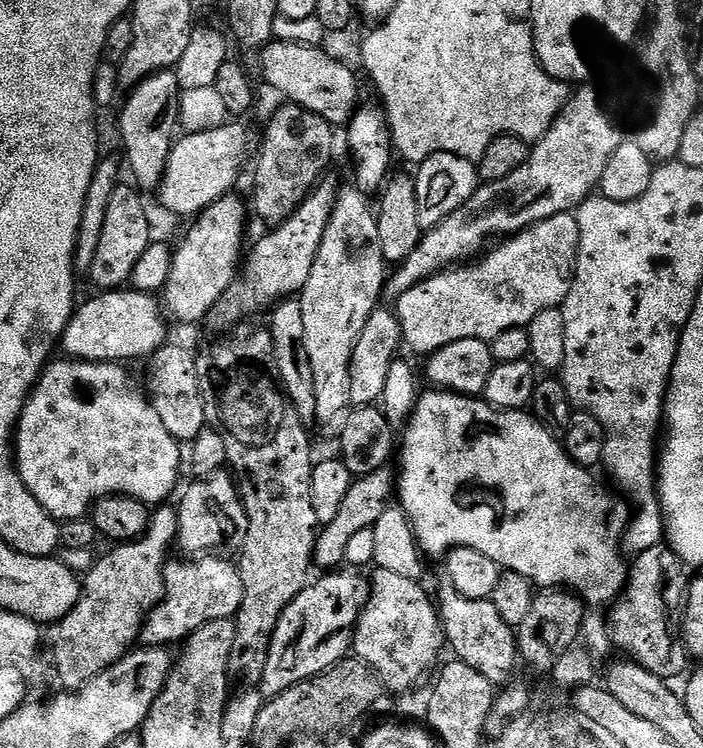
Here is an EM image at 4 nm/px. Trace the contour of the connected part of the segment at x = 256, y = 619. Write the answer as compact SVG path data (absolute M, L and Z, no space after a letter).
M252 326L237 327L231 334L225 335L228 336L225 340L218 341L216 349L212 352L212 360L216 363L217 370L224 375L224 393L220 396L220 421L218 421L218 424L226 438L226 454L228 455L227 467L230 469L231 475L239 487L240 501L244 503L246 518L248 519L248 529L244 531L243 537L239 541L239 544L241 544L238 567L240 577L242 578L242 606L234 617L236 621L234 650L232 651L232 657L230 658L228 666L233 673L253 672L253 674L259 674L263 672L266 666L266 658L270 654L270 642L274 638L274 630L278 626L278 618L282 618L286 606L290 606L290 602L294 602L294 598L298 598L298 594L302 594L302 590L308 587L310 583L308 571L313 571L314 568L316 537L322 526L318 522L318 514L314 514L314 502L312 501L312 495L310 495L310 478L312 477L314 459L312 460L312 444L308 441L309 429L302 422L302 418L298 418L298 410L294 406L292 399L288 397L287 390L284 389L282 374L278 370L278 358L274 354L274 342L272 341L271 331L269 331L267 327L248 327Z

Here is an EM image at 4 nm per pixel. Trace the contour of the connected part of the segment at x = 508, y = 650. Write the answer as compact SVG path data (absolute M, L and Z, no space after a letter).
M447 574L441 575L436 596L440 622L444 625L444 639L447 647L452 647L451 655L468 666L474 666L487 680L499 682L503 676L510 675L516 668L516 662L518 664L517 633L513 625L504 621L498 606L490 598L466 598Z

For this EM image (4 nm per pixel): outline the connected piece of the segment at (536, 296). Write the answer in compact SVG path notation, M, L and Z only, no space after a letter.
M571 211L559 212L531 224L497 244L500 245L496 249L493 247L483 258L463 266L441 270L399 296L395 301L394 311L400 320L403 343L407 347L409 344L414 351L421 352L421 357L427 358L442 346L458 342L462 338L478 338L490 342L506 330L525 327L534 318L534 314L542 314L542 310L560 308L563 305L572 285L580 245L578 222Z

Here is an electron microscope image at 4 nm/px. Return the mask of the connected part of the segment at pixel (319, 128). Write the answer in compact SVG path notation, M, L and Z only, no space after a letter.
M293 102L281 103L281 108L277 110L272 116L272 121L268 124L268 129L263 129L262 132L262 147L258 153L258 159L255 161L256 164L256 185L252 188L252 204L250 200L250 208L257 212L262 219L268 223L268 226L275 226L286 222L291 218L292 215L298 210L298 206L302 206L302 202L312 193L312 189L320 183L321 180L325 179L328 167L332 164L332 155L336 152L336 136L334 133L333 125L328 123L328 119L325 116L319 116L314 114L310 110L306 110L301 104L295 104Z

